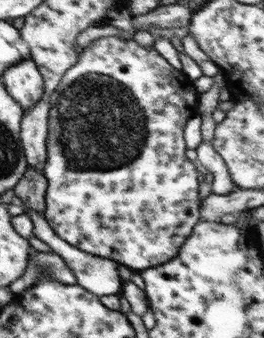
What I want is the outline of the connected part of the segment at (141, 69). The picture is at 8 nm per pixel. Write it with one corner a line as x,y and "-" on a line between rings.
116,36
102,37
97,40
94,40
92,44
89,44
87,48
79,51
79,56
77,62
69,68
68,71
65,71
65,74
62,76
62,79
59,81
57,88
52,92
52,95
49,97
49,128
47,135
47,160
43,164
43,169
41,172
43,176
46,176
47,179
47,188
46,188
46,209
44,212
44,217
47,219
49,226
55,231
57,236
60,236
65,242
71,244
74,248
82,250
87,254
99,256
101,258
105,258
107,260
115,260
115,262
119,262
120,265
124,265
128,267
134,272
141,272
146,270
146,268
151,268
155,266
159,266
161,264
167,263
169,260
176,258
179,253
179,249
183,247
183,243
185,243
185,239
191,234
193,227
197,222
200,221
200,205
201,200
199,199
199,178
197,177
197,172
199,170
199,166
196,162
189,161
185,152
187,152
187,142
184,139
184,126
186,122
193,117
199,117
198,108
198,97
199,93
195,90
193,86
193,81
189,79
182,70
177,70
172,64
169,64
163,56
159,55
159,52
155,50
155,48
142,48
133,40
133,38
125,37
119,38

